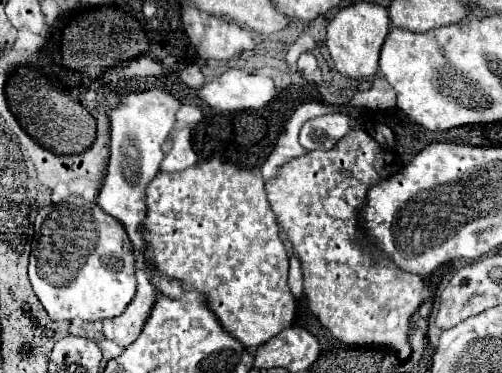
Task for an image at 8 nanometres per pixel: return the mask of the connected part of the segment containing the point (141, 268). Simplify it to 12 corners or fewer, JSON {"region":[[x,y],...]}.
{"region":[[143,255],[137,257],[135,299],[123,315],[103,321],[121,349],[139,337],[155,303]]}

